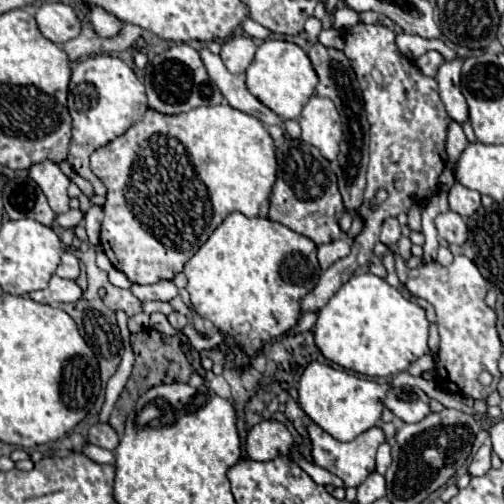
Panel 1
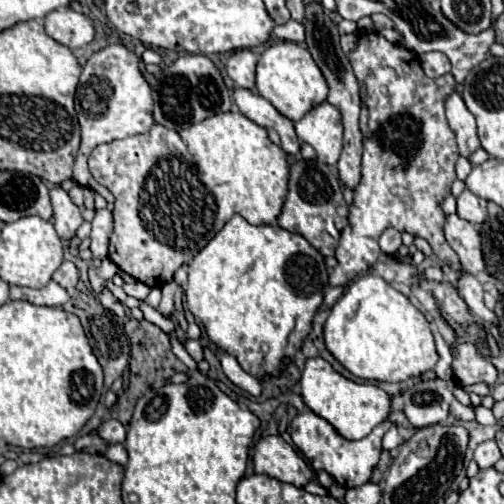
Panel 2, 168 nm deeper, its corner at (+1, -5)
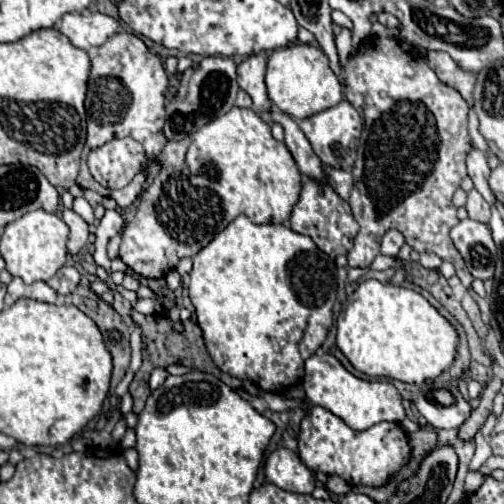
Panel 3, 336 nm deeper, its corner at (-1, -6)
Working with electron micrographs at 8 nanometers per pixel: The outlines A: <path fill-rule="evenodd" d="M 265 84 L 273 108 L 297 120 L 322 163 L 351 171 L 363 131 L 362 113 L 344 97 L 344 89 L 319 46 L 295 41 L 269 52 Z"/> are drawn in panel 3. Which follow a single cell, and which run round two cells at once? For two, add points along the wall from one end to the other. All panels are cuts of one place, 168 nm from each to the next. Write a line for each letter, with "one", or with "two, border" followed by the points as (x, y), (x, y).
A: two, border (344, 97), (332, 106), (297, 120)

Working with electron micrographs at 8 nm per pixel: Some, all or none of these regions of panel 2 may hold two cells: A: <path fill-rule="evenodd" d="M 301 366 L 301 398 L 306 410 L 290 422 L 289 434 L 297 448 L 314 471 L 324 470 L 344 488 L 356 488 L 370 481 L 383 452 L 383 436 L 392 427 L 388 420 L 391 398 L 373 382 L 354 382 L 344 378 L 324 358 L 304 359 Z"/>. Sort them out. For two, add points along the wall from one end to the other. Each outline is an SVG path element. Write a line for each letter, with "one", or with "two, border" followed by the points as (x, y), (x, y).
A: two, border (307, 409), (323, 417), (341, 435), (349, 439), (362, 437), (378, 423), (387, 419)

